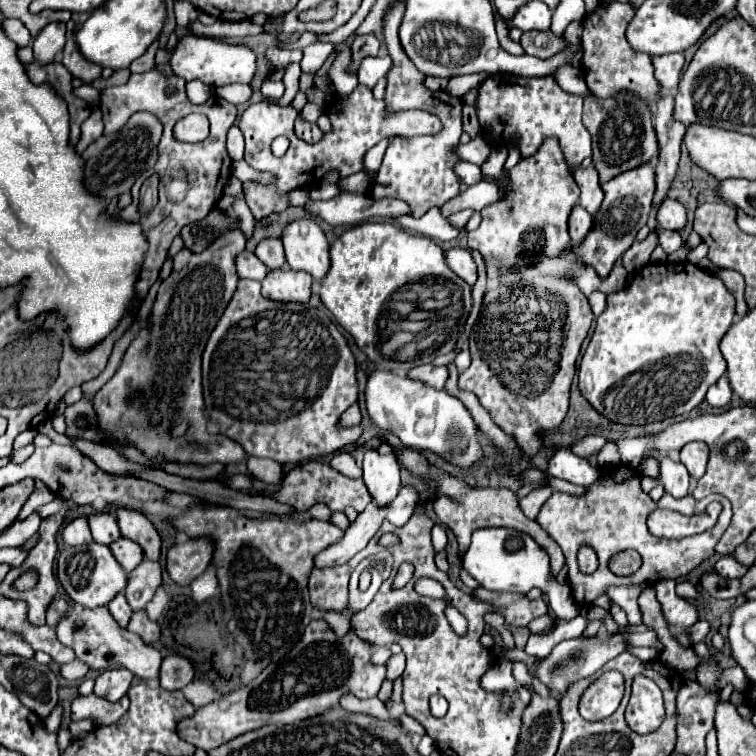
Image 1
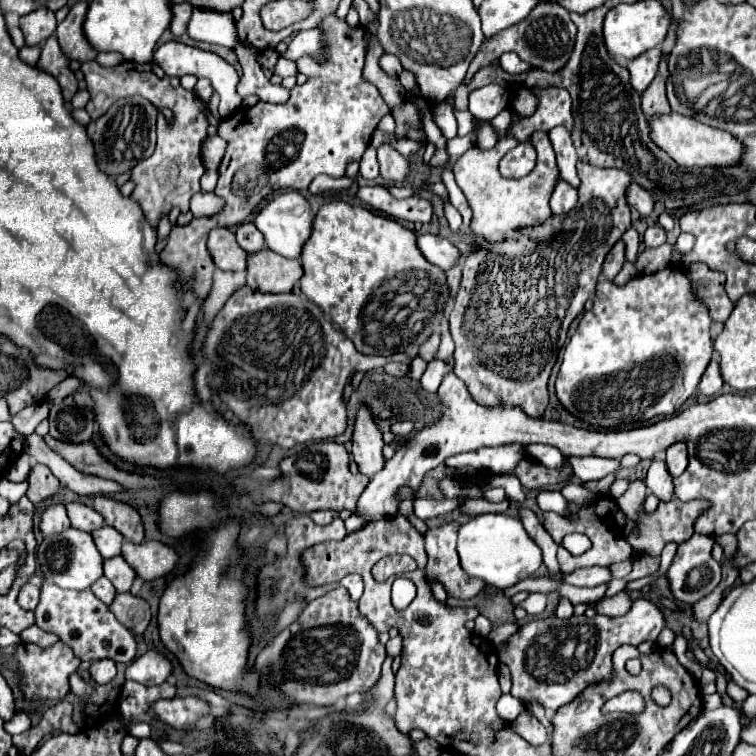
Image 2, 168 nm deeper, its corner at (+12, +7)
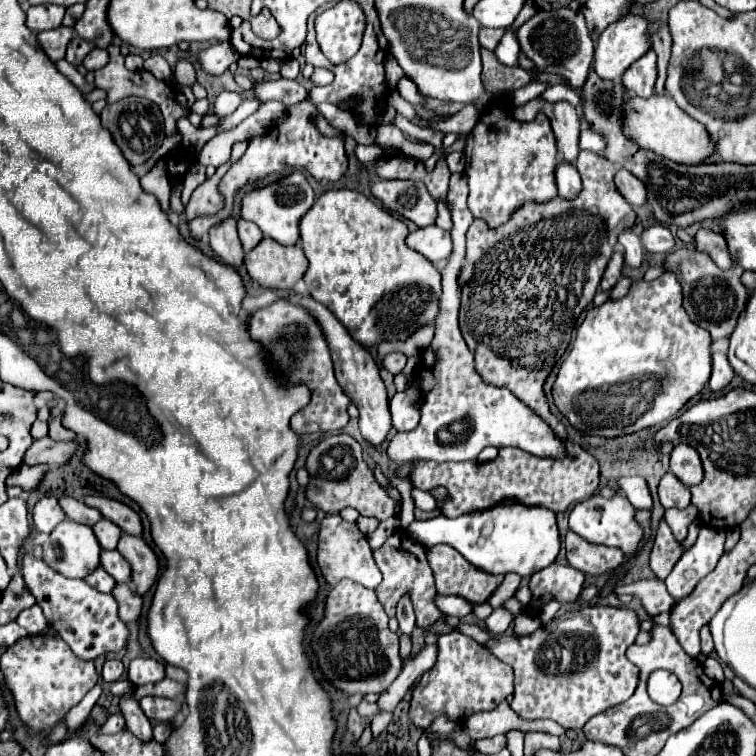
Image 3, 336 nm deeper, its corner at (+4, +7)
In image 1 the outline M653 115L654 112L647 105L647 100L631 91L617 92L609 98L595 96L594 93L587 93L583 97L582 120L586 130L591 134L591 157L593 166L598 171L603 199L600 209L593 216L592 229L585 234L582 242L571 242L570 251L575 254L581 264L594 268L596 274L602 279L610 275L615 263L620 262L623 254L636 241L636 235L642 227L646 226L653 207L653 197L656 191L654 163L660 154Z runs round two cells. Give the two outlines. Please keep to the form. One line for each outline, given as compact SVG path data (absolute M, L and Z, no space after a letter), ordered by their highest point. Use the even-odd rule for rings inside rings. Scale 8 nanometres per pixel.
M631 91L617 92L609 98L595 96L594 93L587 93L583 97L583 124L591 134L591 157L593 166L598 171L599 182L604 183L616 176L632 170L647 163L656 163L660 150L657 135L653 123L654 112L647 105L647 100L640 98L640 95Z
M647 163L642 167L622 172L600 186L603 199L600 209L593 216L592 229L585 234L582 242L571 242L570 251L581 264L594 268L596 274L605 279L610 275L615 263L620 262L623 254L636 241L638 231L646 226L656 191L654 164Z

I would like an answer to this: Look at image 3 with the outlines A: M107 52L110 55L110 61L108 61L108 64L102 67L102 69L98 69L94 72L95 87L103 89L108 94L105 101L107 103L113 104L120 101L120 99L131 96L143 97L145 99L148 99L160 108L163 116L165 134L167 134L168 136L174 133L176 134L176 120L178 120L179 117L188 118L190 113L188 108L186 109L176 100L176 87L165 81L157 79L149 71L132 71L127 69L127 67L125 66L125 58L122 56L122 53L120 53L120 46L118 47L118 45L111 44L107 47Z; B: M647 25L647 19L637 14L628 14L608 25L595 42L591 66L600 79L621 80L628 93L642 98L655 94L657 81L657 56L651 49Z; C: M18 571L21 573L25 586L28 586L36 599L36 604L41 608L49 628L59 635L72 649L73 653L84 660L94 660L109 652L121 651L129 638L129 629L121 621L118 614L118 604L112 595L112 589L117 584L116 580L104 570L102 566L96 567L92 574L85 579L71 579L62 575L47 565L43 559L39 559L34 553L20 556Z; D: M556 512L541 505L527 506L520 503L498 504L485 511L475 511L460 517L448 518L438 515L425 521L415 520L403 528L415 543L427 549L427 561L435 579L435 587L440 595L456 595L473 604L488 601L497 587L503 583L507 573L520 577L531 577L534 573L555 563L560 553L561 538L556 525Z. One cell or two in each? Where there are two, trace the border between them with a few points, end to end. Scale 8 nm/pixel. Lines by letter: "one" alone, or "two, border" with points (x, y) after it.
A: one
B: two, border (650, 49), (642, 54), (621, 75), (621, 79)
C: two, border (82, 580), (85, 580), (97, 590), (111, 594)
D: two, border (427, 549), (433, 544), (450, 544), (473, 565), (487, 572), (504, 574)

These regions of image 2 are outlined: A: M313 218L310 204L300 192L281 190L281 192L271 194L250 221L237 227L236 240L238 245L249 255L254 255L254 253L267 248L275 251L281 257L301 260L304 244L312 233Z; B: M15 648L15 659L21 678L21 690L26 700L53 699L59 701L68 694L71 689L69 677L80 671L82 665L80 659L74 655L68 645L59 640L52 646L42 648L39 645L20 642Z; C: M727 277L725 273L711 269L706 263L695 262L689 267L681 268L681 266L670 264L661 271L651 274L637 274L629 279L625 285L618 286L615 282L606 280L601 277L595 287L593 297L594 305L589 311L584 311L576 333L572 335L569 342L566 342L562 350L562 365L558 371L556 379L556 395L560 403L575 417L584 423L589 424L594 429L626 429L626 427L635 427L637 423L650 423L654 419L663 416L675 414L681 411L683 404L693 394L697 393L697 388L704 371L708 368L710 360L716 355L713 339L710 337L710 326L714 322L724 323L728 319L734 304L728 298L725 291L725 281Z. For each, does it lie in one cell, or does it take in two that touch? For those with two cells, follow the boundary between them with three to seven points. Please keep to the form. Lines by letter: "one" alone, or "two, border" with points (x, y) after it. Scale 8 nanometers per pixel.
A: two, border (251, 219), (263, 236), (267, 247)
B: one
C: two, border (686, 269), (685, 273), (692, 289), (707, 307), (708, 314), (713, 320)

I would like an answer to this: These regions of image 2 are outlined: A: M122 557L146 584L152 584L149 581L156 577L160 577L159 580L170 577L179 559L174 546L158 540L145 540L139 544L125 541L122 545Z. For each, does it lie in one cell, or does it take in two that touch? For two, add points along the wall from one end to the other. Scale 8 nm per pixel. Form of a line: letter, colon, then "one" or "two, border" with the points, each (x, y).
A: one

